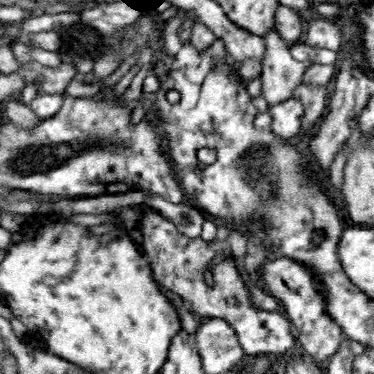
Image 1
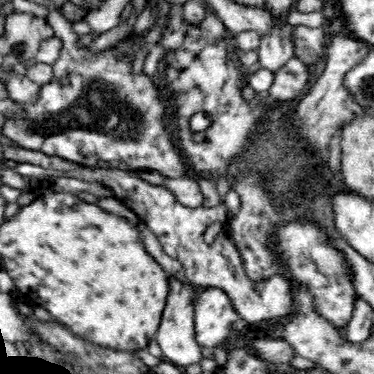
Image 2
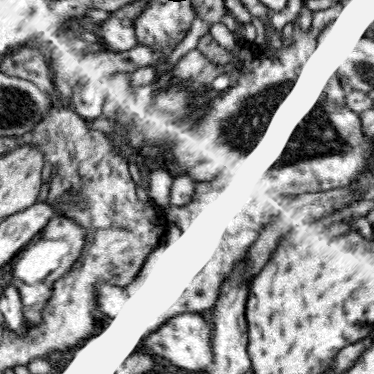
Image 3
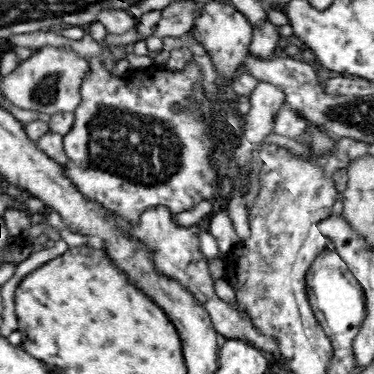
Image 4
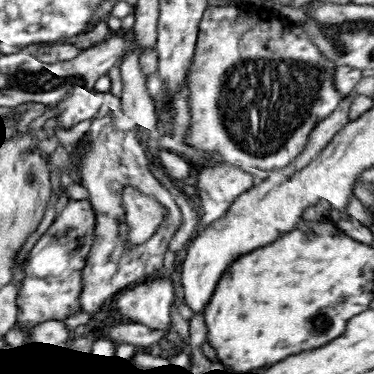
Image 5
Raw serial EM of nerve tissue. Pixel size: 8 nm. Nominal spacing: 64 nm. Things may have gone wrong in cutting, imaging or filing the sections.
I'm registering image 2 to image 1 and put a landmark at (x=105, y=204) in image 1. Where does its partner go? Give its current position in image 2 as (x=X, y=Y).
(x=104, y=177)

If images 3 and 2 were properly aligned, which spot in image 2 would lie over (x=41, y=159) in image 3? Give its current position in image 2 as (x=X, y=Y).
(x=345, y=138)

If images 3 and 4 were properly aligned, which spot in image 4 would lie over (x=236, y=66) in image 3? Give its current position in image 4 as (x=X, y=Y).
(x=161, y=94)

